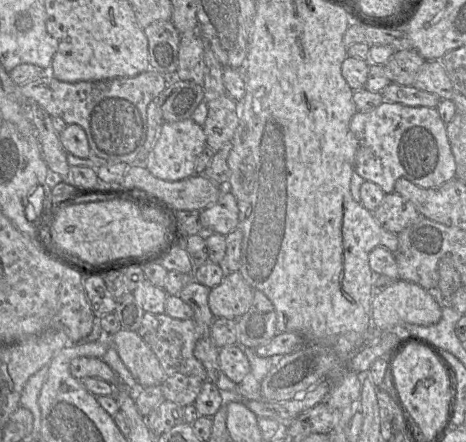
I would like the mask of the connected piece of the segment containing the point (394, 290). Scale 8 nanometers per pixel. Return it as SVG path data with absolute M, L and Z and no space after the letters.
M395 280L384 289L376 289L372 299L372 327L377 331L395 331L404 324L433 325L439 322L442 316L442 302L436 296L420 285Z

